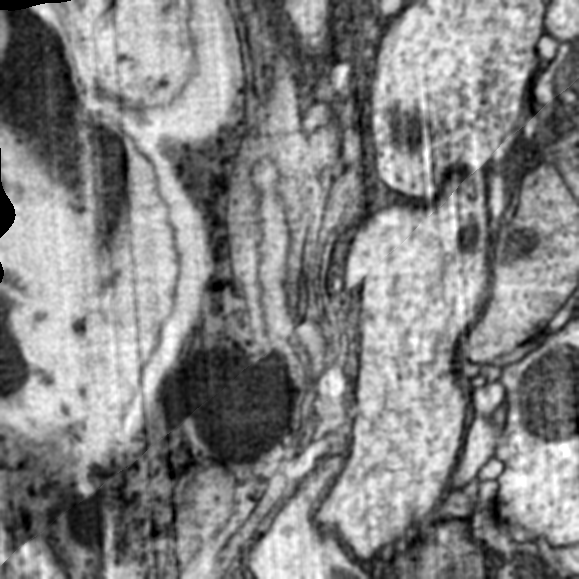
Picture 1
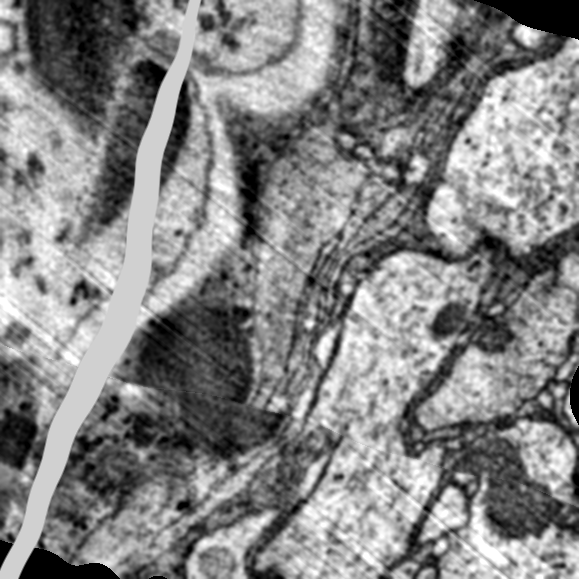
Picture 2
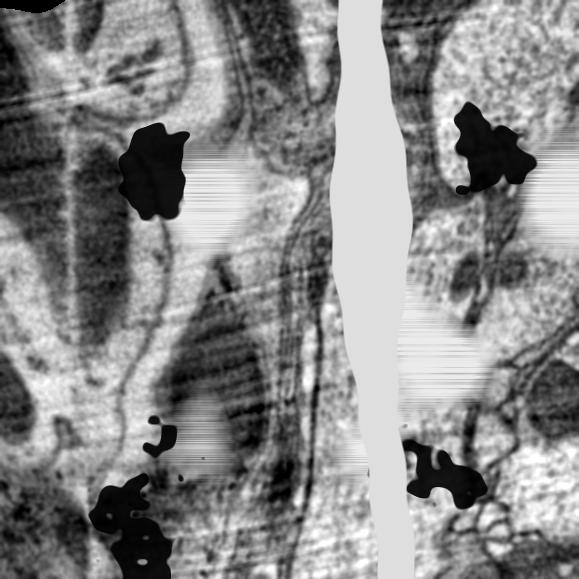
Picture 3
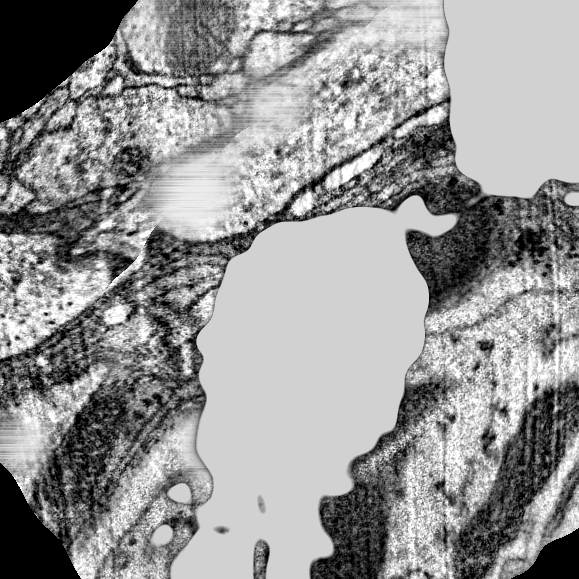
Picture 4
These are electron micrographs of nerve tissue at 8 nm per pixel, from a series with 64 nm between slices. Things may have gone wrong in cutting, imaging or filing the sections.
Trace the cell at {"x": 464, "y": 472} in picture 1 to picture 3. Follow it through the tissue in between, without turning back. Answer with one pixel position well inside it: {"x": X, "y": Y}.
{"x": 493, "y": 439}

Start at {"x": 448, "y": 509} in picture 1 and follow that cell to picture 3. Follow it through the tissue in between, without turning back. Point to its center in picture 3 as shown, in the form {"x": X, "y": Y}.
{"x": 467, "y": 523}

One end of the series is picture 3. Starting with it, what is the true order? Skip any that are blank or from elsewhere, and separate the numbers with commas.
3, 4, 2, 1

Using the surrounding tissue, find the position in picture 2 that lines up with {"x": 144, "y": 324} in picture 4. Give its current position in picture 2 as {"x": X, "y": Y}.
{"x": 394, "y": 168}

